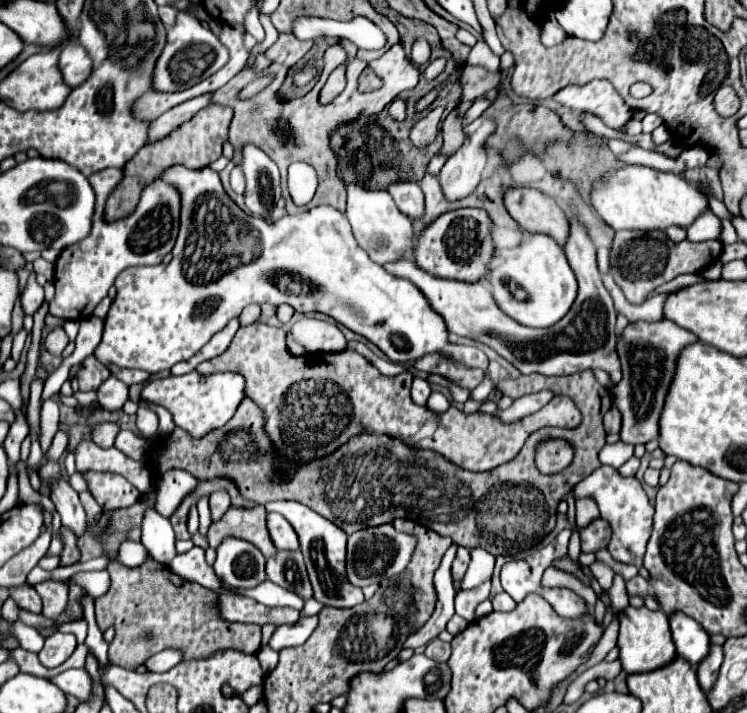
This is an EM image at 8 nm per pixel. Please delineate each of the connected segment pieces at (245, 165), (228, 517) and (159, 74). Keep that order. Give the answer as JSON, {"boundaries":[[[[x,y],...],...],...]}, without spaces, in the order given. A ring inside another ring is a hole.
{"boundaries":[[[[245,143],[241,147],[241,163],[237,163],[245,175],[247,187],[245,187],[245,205],[259,213],[261,217],[267,217],[267,207],[261,201],[261,191],[273,191],[275,197],[281,195],[279,187],[279,169],[277,165],[253,143]]],[[[231,505],[227,513],[209,525],[207,531],[207,541],[209,547],[217,547],[223,537],[239,537],[245,541],[251,541],[265,557],[271,557],[275,553],[275,545],[271,545],[271,537],[267,533],[267,523],[265,523],[265,507],[263,505],[253,505],[253,507],[237,507]]],[[[177,13],[175,25],[167,29],[167,45],[159,55],[159,61],[155,63],[151,89],[161,93],[175,93],[189,89],[201,83],[203,79],[211,77],[213,73],[217,73],[227,63],[227,59],[229,59],[229,51],[211,29],[203,27],[195,17],[187,13]]]]}

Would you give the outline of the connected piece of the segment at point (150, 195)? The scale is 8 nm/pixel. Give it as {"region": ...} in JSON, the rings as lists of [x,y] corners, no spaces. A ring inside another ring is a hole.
{"region":[[[155,181],[151,185],[147,185],[141,193],[141,201],[135,209],[133,215],[129,215],[127,219],[115,221],[115,223],[105,223],[103,221],[103,207],[99,203],[99,207],[95,209],[95,217],[93,217],[93,225],[89,235],[83,241],[77,241],[73,245],[69,245],[67,249],[63,249],[55,261],[55,297],[49,303],[49,313],[55,317],[63,317],[63,319],[75,319],[81,321],[85,317],[89,317],[95,309],[95,305],[107,297],[107,291],[111,289],[115,277],[121,273],[121,269],[127,269],[131,265],[157,265],[163,261],[163,257],[167,253],[171,253],[177,233],[179,233],[179,213],[181,213],[181,195],[179,191],[165,181]]]}

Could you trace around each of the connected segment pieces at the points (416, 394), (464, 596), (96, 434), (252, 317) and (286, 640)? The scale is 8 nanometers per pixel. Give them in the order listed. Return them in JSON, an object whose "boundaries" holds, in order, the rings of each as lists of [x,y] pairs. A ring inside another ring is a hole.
{"boundaries":[[[[415,377],[415,379],[413,379],[413,387],[411,387],[411,399],[413,399],[417,405],[427,405],[429,393],[431,393],[429,383],[427,383],[425,379],[421,379],[421,377]]],[[[485,581],[471,591],[459,591],[455,597],[455,613],[467,621],[473,621],[475,607],[489,597],[489,589],[491,589],[491,581]]],[[[97,423],[91,427],[91,441],[99,447],[113,447],[113,441],[117,437],[117,433],[121,431],[121,427],[117,423]]],[[[249,305],[249,307],[245,307],[243,313],[239,315],[241,325],[251,325],[251,323],[255,323],[255,321],[259,319],[259,315],[261,315],[261,307],[259,307],[259,305]]],[[[313,615],[313,617],[301,617],[299,623],[293,623],[293,625],[281,625],[273,633],[269,647],[279,651],[283,647],[303,645],[309,639],[309,635],[315,631],[317,625],[319,625],[319,617],[317,615]]]]}

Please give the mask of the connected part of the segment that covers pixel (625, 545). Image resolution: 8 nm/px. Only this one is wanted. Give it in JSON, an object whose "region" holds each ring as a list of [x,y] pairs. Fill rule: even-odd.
{"region":[[[603,465],[595,473],[585,477],[579,485],[575,485],[573,499],[575,501],[593,499],[599,507],[601,519],[605,519],[611,527],[611,539],[607,545],[607,551],[611,553],[611,557],[619,563],[641,567],[645,545],[651,537],[653,513],[655,513],[655,507],[651,505],[651,501],[647,499],[647,493],[643,491],[643,485],[635,477],[621,477],[617,469]]]}

